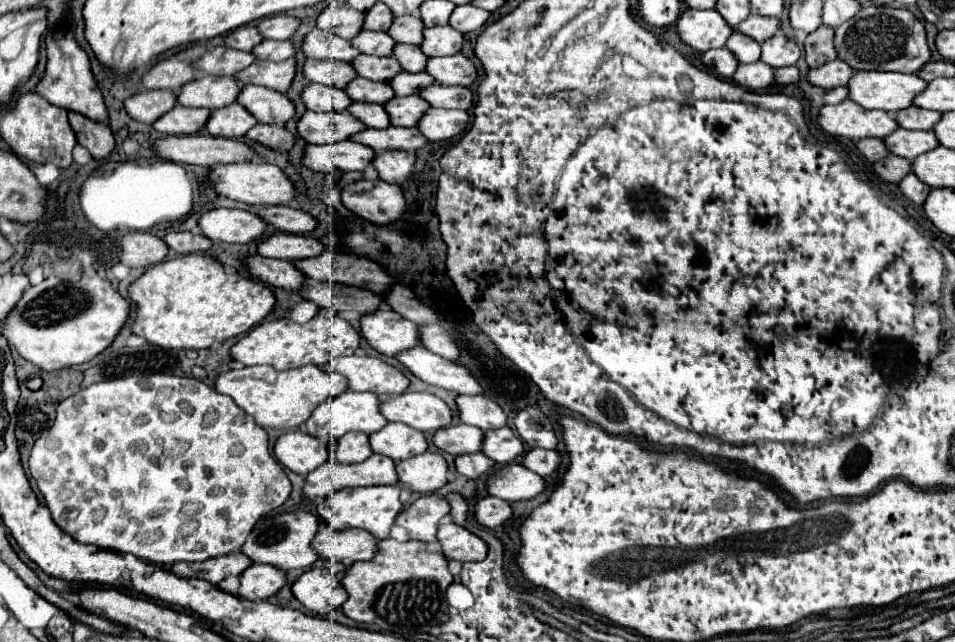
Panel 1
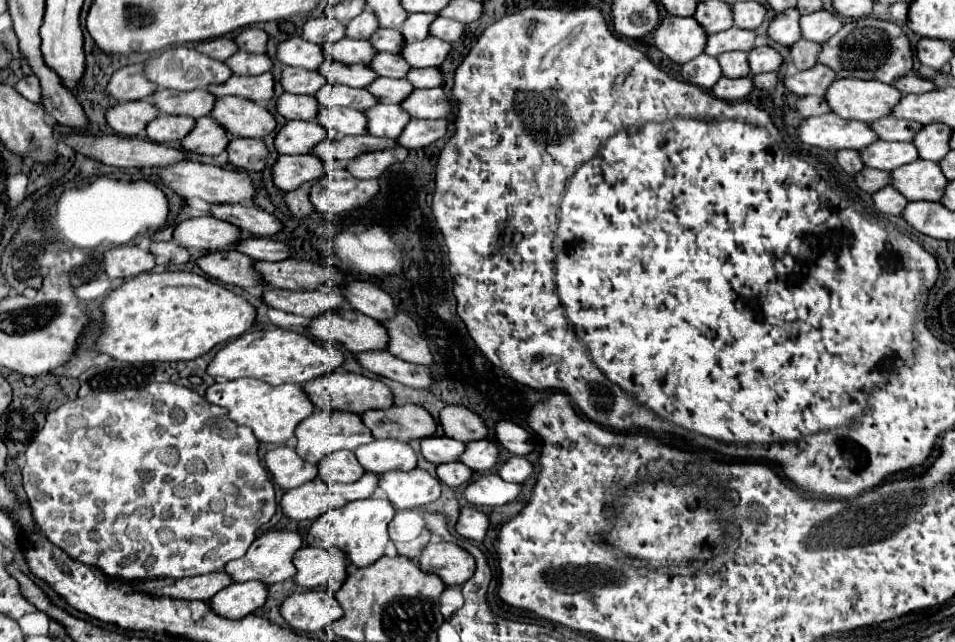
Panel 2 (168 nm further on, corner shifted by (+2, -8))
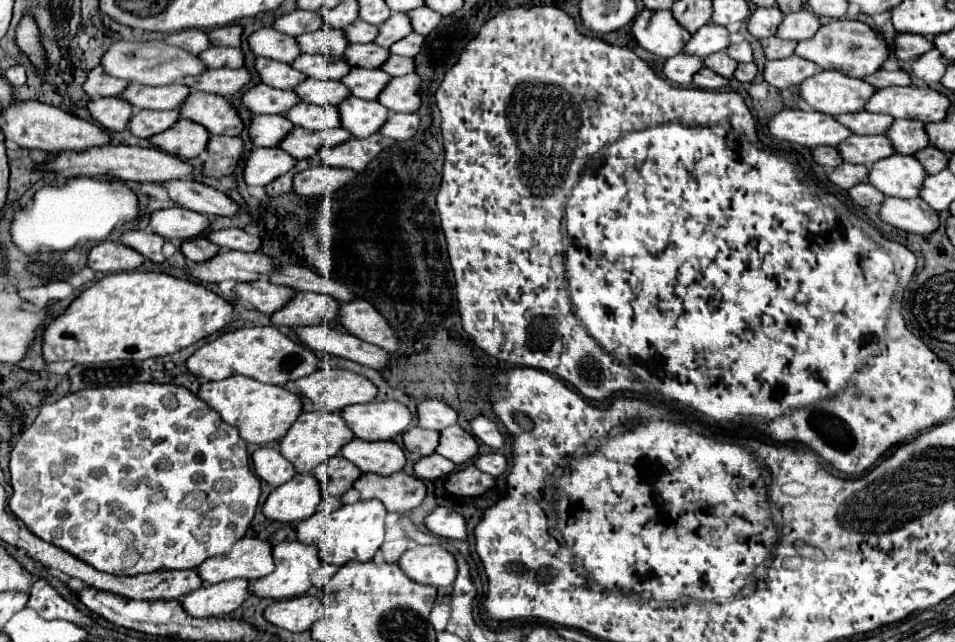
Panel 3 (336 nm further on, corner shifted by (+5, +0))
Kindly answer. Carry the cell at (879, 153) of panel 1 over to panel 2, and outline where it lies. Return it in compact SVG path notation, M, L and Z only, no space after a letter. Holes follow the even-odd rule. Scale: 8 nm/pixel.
M838 150L836 152L836 162L840 164L840 168L846 174L858 174L858 170L864 168L864 164L860 162L860 154L856 150Z

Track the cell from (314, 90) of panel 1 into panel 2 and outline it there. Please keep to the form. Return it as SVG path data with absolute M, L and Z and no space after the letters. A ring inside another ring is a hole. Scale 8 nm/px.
M284 92L276 100L276 112L286 120L314 120L318 102L314 96L294 96Z

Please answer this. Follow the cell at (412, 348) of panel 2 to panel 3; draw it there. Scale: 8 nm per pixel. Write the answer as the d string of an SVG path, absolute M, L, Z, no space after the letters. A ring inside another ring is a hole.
M355 298L347 304L341 304L339 320L337 320L349 334L381 346L389 352L397 352L397 346L401 346L393 326L389 326L389 320L379 314L379 310L361 298Z

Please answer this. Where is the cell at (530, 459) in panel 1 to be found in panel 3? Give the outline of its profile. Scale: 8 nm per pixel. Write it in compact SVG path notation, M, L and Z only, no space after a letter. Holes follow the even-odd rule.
M491 452L491 454L483 454L475 460L475 466L491 476L501 476L507 468L507 458L499 452Z

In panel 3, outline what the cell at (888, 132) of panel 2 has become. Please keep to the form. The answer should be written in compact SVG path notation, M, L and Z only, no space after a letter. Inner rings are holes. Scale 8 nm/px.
M867 110L855 114L835 116L843 126L853 130L853 134L887 134L887 128L893 126L893 118L885 114L869 114Z

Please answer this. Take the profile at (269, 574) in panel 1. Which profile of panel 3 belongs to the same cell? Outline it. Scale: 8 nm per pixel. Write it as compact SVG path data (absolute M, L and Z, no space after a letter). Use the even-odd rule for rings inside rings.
M229 580L219 582L217 586L201 586L195 592L189 592L181 598L183 608L187 614L193 614L197 618L209 618L209 616L227 616L233 610L237 610L249 594L245 594L245 586L249 582L245 580Z

